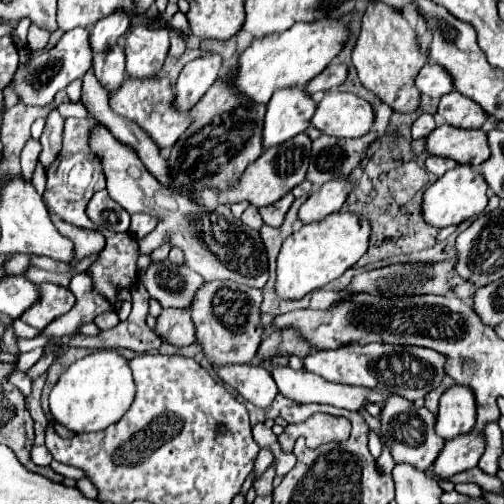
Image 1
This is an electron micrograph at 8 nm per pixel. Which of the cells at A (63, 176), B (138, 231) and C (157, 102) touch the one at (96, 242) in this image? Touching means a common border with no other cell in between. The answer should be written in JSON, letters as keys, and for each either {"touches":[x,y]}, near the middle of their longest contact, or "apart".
{"A":{"touches":[74,224]},"B":"apart","C":"apart"}

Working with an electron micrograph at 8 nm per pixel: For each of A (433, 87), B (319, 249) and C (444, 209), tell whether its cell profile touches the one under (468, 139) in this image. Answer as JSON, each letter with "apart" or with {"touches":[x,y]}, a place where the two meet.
{"A":"apart","B":"apart","C":{"touches":[464,163]}}

